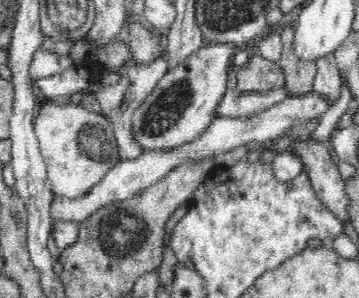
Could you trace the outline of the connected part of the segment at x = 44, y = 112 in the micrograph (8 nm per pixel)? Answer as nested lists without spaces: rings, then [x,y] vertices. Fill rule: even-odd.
[[[45,100],[45,107],[41,109],[39,117],[34,119],[34,132],[38,139],[38,146],[45,165],[52,191],[57,196],[77,199],[91,193],[91,189],[101,183],[101,179],[107,175],[119,163],[121,157],[115,149],[113,133],[109,121],[102,114],[95,114],[78,104],[65,101],[65,107],[57,107],[57,102]]]

